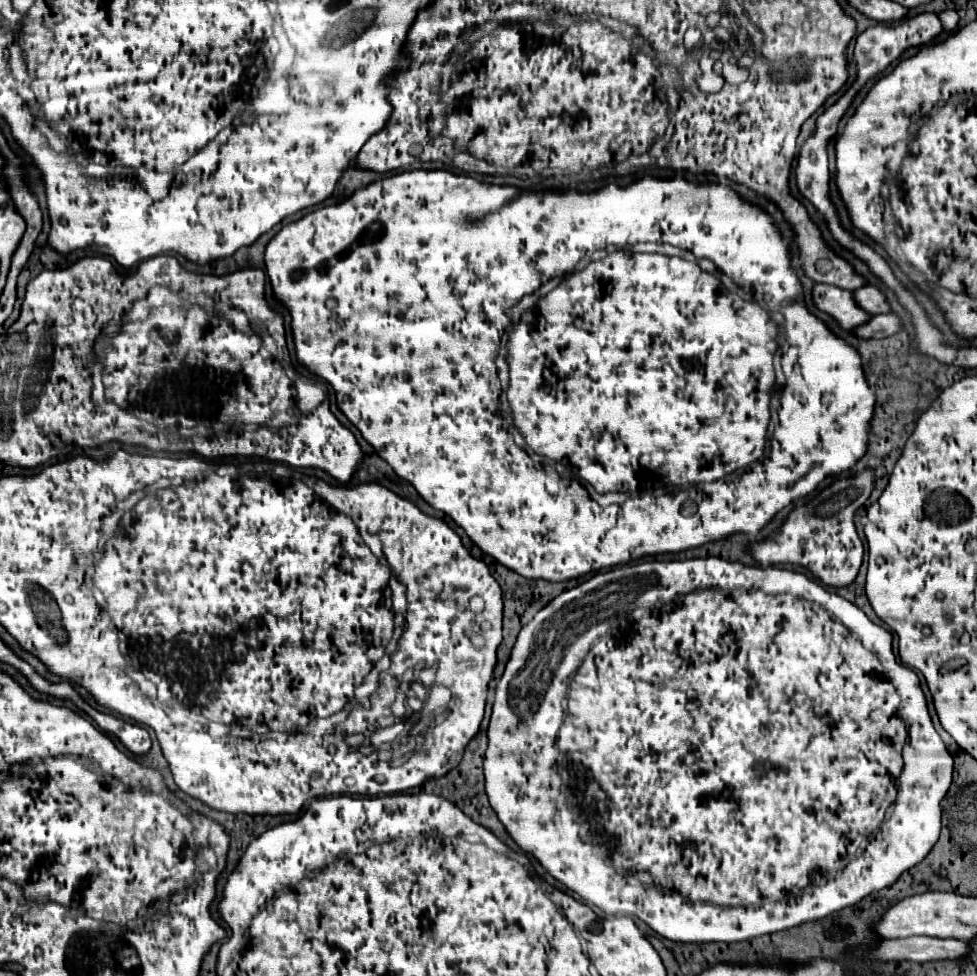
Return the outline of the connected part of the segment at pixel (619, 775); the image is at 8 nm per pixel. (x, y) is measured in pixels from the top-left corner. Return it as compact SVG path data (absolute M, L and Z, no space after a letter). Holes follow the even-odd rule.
M711 556L709 558L693 558L693 560L667 560L667 562L653 560L653 562L641 562L641 564L635 564L635 566L621 566L621 568L613 568L613 570L607 570L607 572L599 572L599 574L595 574L595 612L583 612L583 608L575 608L575 604L571 604L571 608L567 608L567 612L543 612L543 610L539 610L535 614L535 618L527 626L521 628L521 632L519 632L519 636L513 644L509 662L507 662L505 672L499 680L499 684L497 684L497 690L495 690L493 716L491 716L491 724L489 724L487 732L489 732L489 746L487 746L483 761L485 788L487 788L487 796L489 796L489 802L491 802L495 814L497 814L497 818L501 820L501 824L505 826L509 836L515 840L515 844L523 852L535 856L539 860L539 864L555 880L563 882L571 892L581 896L585 902L597 906L599 910L603 910L609 916L623 916L623 914L625 916L637 916L647 926L651 926L655 932L659 932L663 938L675 940L675 942L739 942L739 940L749 940L749 938L763 936L763 934L773 934L773 932L779 932L779 930L799 926L803 922L825 918L833 912L839 912L841 908L853 906L855 902L859 902L861 898L865 898L873 890L883 890L883 888L891 886L905 870L919 864L931 852L931 848L935 846L935 842L939 838L939 832L941 832L941 800L945 798L945 794L951 786L951 776L953 776L953 758L951 758L943 740L939 738L939 734L933 728L933 722L931 722L931 716L929 716L929 710L927 710L927 700L925 700L925 696L919 688L919 678L913 670L897 664L895 654L891 650L891 636L885 628L873 624L855 604L847 602L845 598L841 598L833 592L823 590L807 574L785 570L785 568L771 568L771 566L767 566L767 568L743 566L741 562L727 562L727 560L711 558ZM621 614L631 614L631 616L623 616L623 620L619 620L619 624L615 624L615 628L611 628L611 624ZM541 670L551 670L553 672L551 678L549 678L549 688L543 694L543 702L541 702ZM863 844L867 844L865 846L865 856L857 856L857 852L861 850Z

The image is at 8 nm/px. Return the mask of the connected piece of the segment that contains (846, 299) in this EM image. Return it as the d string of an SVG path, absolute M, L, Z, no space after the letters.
M829 284L813 286L813 304L817 310L829 314L843 330L851 330L855 324L869 320L869 314L853 302L853 294L849 290L841 290Z

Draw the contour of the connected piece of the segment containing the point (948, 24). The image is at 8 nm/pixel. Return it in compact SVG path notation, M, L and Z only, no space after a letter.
M943 10L937 16L939 16L941 26L943 26L945 32L953 32L957 28L957 24L959 24L959 16L957 16L955 10Z

